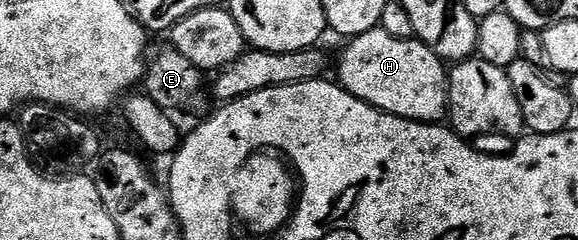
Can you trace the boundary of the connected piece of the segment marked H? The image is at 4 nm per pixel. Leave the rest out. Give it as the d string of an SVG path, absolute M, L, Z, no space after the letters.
M383 28L370 29L365 35L352 37L346 42L343 54L339 57L338 84L350 91L357 99L369 103L374 109L383 113L392 113L404 117L406 121L439 123L448 116L447 78L448 66L427 45L418 39L406 41L393 39Z

